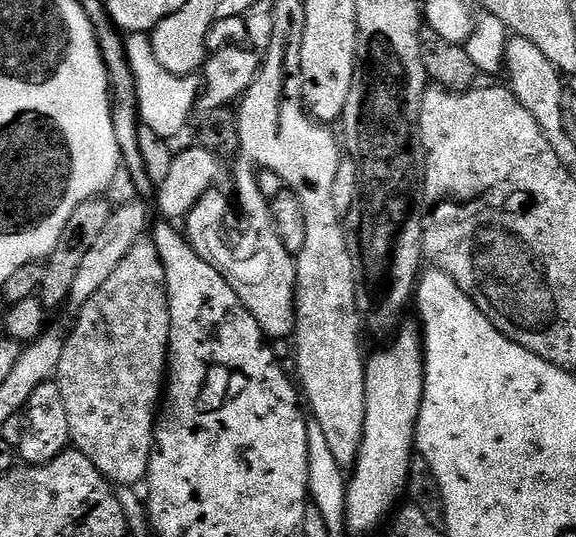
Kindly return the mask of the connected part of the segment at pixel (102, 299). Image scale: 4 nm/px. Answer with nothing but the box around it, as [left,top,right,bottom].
[57,237,171,489]

